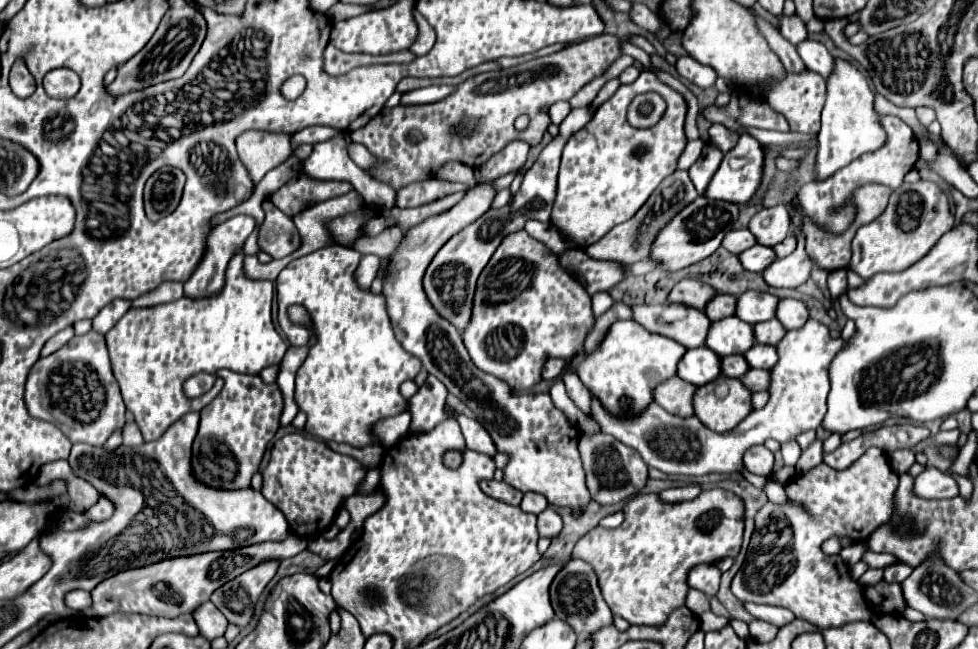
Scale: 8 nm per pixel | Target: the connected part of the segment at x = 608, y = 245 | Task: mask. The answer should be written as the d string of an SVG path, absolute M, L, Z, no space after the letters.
M675 171L675 173L671 173L671 177L665 177L661 181L659 189L655 189L655 193L647 199L647 205L643 205L643 209L639 209L639 213L635 213L635 217L631 217L631 221L625 221L623 225L617 225L615 229L611 229L611 233L607 233L607 237L603 237L603 241L597 241L595 245L587 247L585 253L591 259L615 261L621 265L631 265L635 261L641 261L647 257L647 245L651 245L651 237L655 237L655 233L659 233L659 229L663 229L663 225L667 225L667 221L671 221L671 217L675 217L675 213L679 213L679 209L683 209L697 197L699 197L699 193L691 185L687 171Z

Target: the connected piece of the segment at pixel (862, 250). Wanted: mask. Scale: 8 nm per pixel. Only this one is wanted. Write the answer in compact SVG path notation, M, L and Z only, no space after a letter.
M933 181L903 183L891 193L887 209L873 223L863 225L853 239L853 259L849 269L863 279L871 279L877 273L899 273L923 259L925 253L941 239L943 233L951 231L955 217L949 207L949 197Z

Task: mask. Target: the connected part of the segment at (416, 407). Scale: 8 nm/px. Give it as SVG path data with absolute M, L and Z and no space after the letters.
M421 369L419 375L413 379L421 389L407 399L409 407L407 411L411 413L411 433L423 433L433 429L439 423L447 419L446 413L443 413L443 407L447 398L447 389L437 377L427 377L427 371Z

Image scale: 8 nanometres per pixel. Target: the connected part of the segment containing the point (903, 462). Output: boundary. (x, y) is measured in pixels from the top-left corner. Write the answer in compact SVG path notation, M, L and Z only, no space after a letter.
M901 449L901 451L891 453L889 459L891 459L891 467L895 469L895 473L901 475L915 463L915 453L911 449Z

